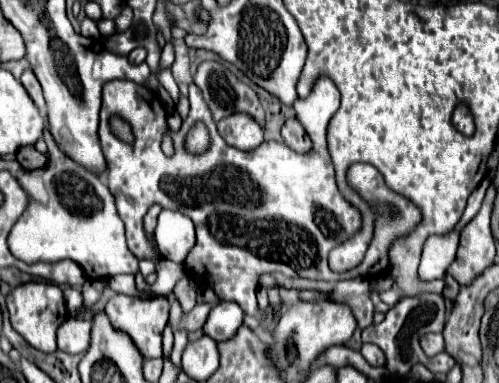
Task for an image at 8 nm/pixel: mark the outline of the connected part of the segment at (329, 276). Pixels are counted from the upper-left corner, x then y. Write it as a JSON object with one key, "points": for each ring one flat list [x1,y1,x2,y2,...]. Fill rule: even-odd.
{"points":[[110,80,104,84,104,90,102,90,98,138,100,138,100,146,102,146,102,152,106,158,106,166,108,166,106,182,108,182,110,192,114,194,117,212,122,218,122,222,126,224,128,248,134,252,134,256,138,260,154,260,154,262,158,260,156,248,146,238,146,232,142,228,142,218,152,204,160,204,162,208,168,208,168,210,180,210,196,226,196,246,186,256,186,264,188,264,192,280,196,278,198,282,204,282,206,278,210,278,210,282,206,282,204,286,210,286,220,300,232,300,232,302,240,304,240,308,250,316,260,316,260,318,264,316,258,309,256,297,259,288,258,281,262,274,280,272,280,274,286,274,292,278,298,276,298,278,308,278,308,280,338,282,338,280,346,280,346,278,356,278,356,276,376,278,376,276,382,276,388,272,388,266,390,266,388,248,392,246,392,242,408,236,408,232,414,230,416,224,420,224,422,212,408,198,398,196,394,190,390,190,382,174,370,164,350,166,348,180,377,211,374,240,360,266,356,266,348,272,342,272,342,274,336,274,328,268,328,252,334,248,334,244,340,244,340,242,352,238,362,226,360,210,352,208,352,204,338,190,334,164,332,164,332,158,328,152,328,140,326,140,328,122,332,120,332,116,336,114,338,106,340,106,340,92,336,90,336,86,328,84,328,80,324,80,320,84,320,88,316,88,316,104,312,104,314,148,308,154,298,154,298,152,290,150,284,142,262,142,260,148,256,148,252,152,240,152,240,150,224,144,220,134,216,132,216,122,212,120,208,106,204,104,204,98,200,96,200,88,196,88,192,84,188,98,190,98,190,114,184,120,182,128,172,134,176,154,172,158,166,158,164,152,160,150,160,140,162,140,162,134,168,130,167,113,159,97,150,88,134,84,130,80],[112,114,122,116,132,126,132,132,136,136,136,140,132,144,124,144,122,140,118,140,112,134,110,124,108,124,108,118],[196,122,204,122,208,128,208,134,210,134,210,146,204,154,188,154,188,150,184,148,186,134,188,134,190,126],[389,205,396,207,395,215,389,214]]}

